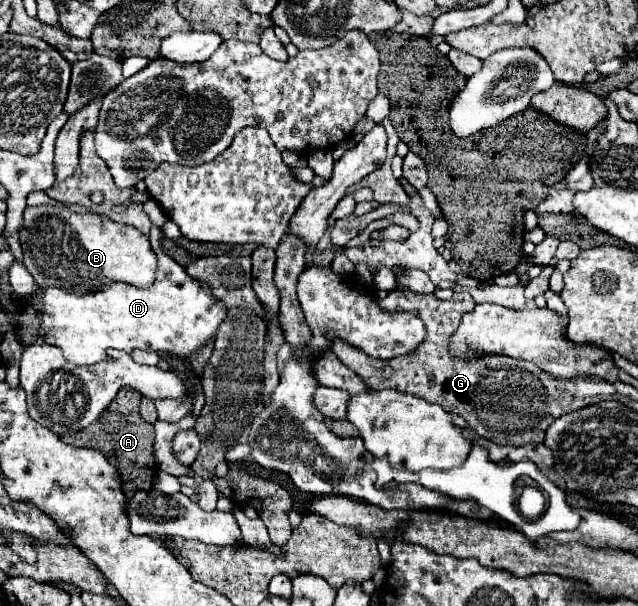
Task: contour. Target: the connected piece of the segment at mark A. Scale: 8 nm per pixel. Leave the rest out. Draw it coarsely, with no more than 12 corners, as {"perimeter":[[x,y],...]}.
{"perimeter":[[123,388],[95,424],[61,440],[95,448],[123,490],[151,490],[153,424],[141,394]]}

